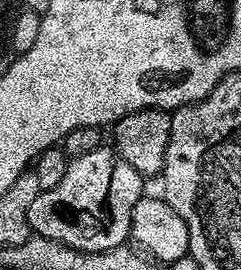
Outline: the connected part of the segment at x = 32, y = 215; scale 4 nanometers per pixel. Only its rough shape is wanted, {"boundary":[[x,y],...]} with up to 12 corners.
{"boundary":[[111,146],[69,158],[30,205],[32,235],[123,247],[145,176]]}

